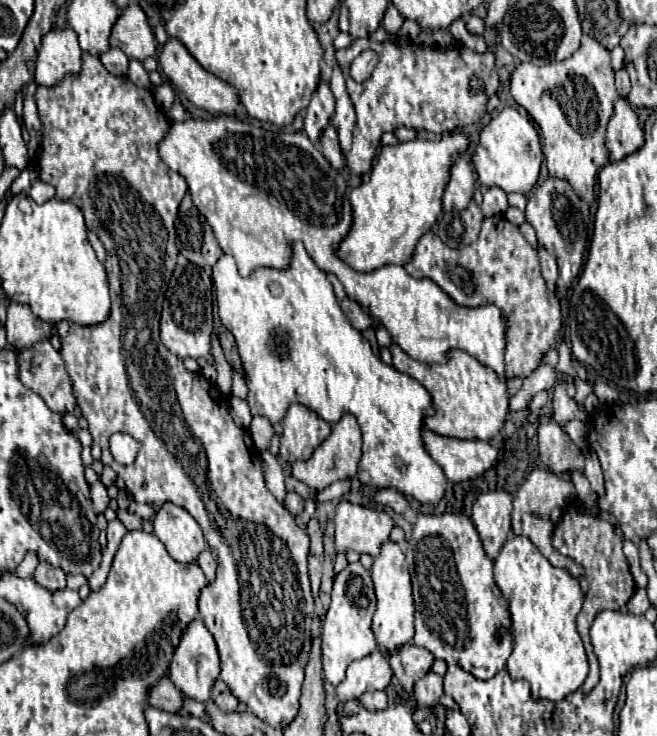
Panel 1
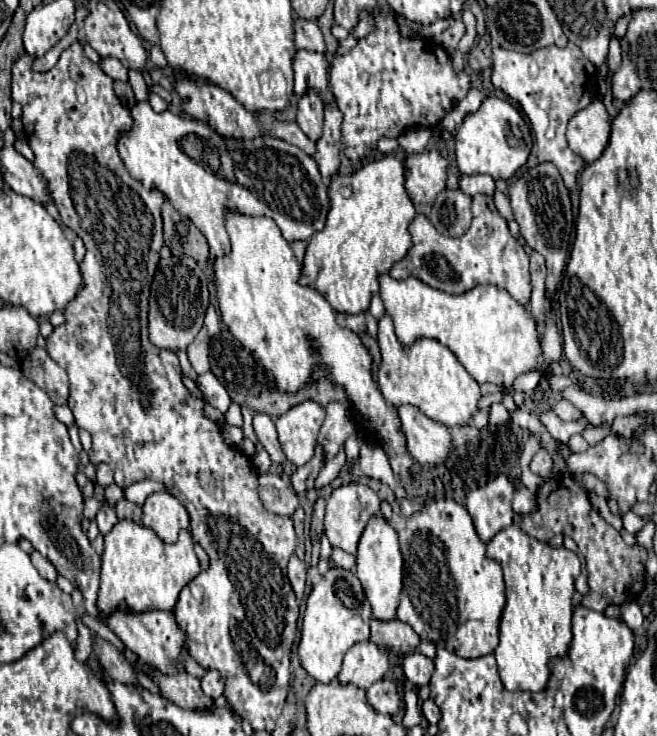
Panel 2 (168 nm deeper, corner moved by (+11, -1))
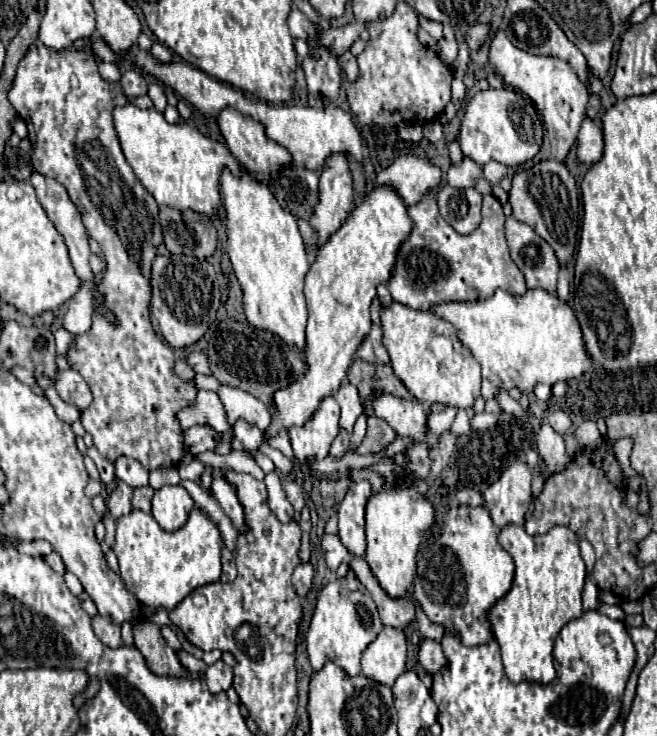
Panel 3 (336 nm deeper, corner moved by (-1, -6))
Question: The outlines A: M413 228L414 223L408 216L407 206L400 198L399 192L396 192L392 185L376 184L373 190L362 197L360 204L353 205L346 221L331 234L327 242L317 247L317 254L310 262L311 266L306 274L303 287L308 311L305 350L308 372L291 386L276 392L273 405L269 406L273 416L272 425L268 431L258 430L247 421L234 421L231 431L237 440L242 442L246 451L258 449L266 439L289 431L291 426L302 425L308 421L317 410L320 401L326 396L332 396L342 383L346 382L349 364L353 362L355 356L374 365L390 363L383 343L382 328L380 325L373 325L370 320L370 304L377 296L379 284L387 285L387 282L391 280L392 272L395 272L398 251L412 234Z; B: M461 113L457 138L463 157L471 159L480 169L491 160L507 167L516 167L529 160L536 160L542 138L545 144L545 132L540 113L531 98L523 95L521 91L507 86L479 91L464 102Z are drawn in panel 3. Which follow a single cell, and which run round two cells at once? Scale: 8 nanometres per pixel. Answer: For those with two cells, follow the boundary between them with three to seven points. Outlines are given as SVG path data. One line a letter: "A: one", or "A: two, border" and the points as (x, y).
A: two, border (372, 324), (368, 332), (360, 340), (354, 352), (356, 355)
B: one

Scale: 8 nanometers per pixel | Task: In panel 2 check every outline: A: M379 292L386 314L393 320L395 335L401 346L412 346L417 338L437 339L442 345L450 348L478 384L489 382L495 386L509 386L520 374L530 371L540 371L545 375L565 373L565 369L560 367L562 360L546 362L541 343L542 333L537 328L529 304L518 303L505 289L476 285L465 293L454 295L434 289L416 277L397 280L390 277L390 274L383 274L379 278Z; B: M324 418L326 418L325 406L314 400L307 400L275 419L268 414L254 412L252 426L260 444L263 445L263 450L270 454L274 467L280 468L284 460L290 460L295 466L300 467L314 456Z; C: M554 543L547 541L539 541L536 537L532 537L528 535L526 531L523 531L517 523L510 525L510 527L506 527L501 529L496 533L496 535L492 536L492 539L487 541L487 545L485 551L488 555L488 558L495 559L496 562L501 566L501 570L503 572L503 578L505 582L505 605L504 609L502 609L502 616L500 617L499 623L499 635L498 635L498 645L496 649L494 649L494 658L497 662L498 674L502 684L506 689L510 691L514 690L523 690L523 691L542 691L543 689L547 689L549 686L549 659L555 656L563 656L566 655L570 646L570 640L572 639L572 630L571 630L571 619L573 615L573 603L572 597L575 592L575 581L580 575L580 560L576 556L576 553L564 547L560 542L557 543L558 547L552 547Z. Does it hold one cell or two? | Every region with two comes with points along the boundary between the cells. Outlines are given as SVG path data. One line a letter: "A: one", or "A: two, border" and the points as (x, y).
A: one
B: two, border (274, 419), (277, 441), (287, 459)
C: one

